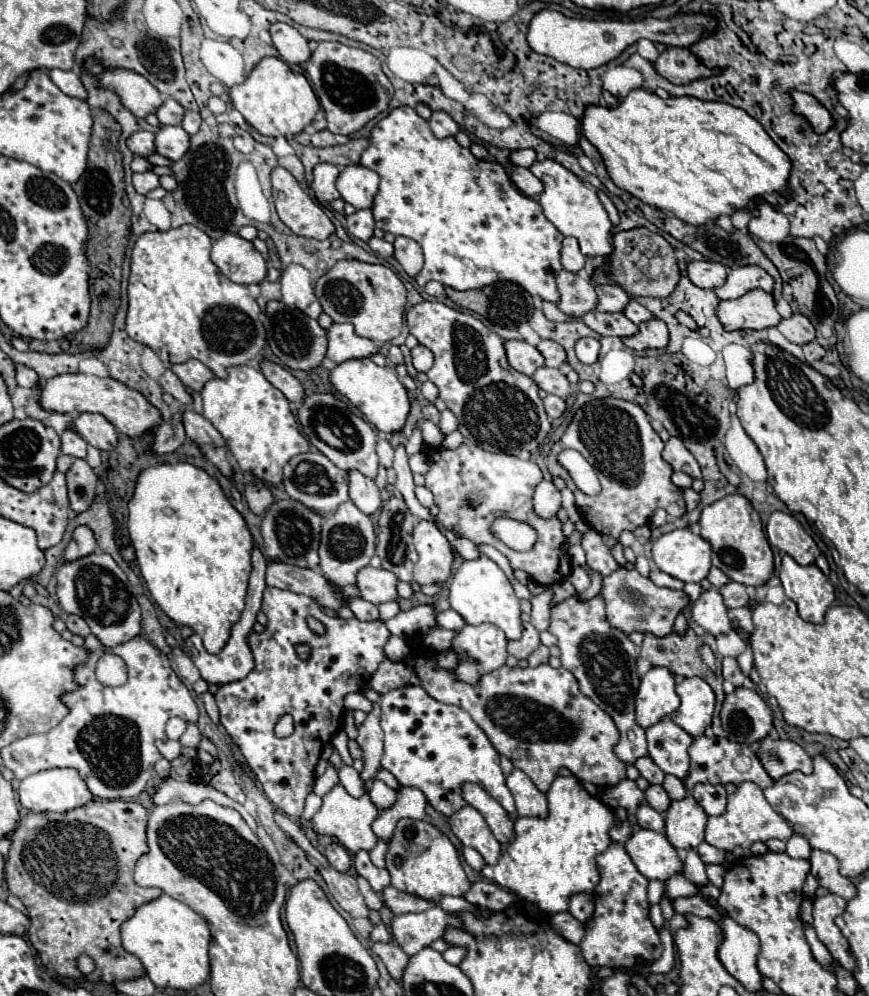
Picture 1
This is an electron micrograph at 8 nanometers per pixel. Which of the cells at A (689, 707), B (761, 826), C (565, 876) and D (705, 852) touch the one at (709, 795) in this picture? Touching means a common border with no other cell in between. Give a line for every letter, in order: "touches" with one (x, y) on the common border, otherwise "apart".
A: apart
B: touches (723, 811)
C: apart
D: apart

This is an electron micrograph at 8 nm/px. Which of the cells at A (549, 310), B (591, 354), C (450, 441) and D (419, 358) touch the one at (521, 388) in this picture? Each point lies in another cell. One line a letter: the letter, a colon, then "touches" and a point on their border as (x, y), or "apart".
A: apart
B: apart
C: touches (461, 434)
D: touches (432, 355)

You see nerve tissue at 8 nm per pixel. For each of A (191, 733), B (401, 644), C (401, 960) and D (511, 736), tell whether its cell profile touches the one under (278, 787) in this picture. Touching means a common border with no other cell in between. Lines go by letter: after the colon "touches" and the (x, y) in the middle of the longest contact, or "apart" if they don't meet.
A: apart
B: touches (383, 646)
C: apart
D: touches (376, 670)

